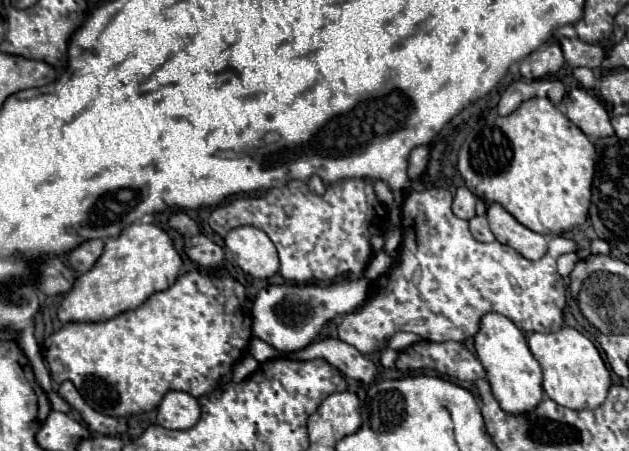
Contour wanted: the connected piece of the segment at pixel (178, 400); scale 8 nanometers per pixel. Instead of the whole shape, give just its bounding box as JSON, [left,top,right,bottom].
[156,392,200,430]

